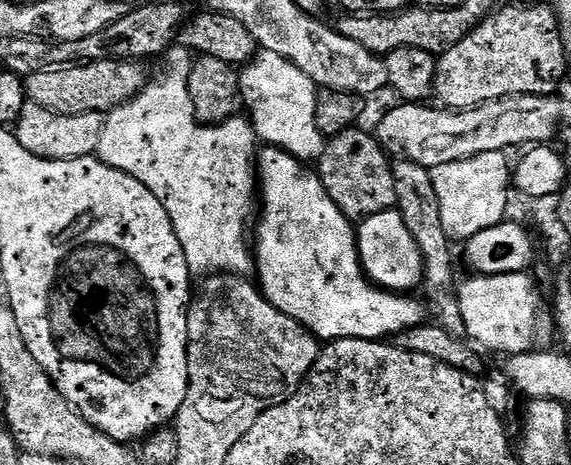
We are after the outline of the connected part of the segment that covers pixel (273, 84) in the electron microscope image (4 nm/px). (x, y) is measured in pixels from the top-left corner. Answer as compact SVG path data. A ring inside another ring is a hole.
M259 51L241 69L240 96L257 137L265 145L278 147L301 162L319 161L327 141L313 124L318 89L302 70L280 54Z

